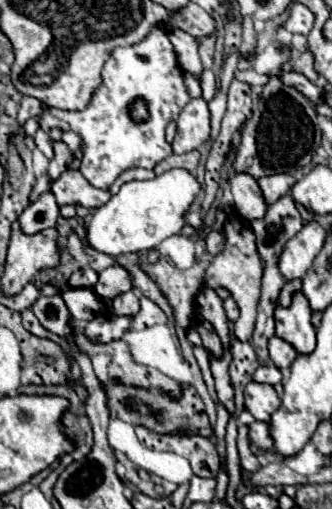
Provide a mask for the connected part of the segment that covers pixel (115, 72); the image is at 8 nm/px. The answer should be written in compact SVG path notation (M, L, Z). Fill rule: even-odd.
M153 28L149 36L125 48L115 48L105 62L103 68L103 84L95 90L91 104L81 112L65 112L57 108L49 108L47 112L41 110L37 98L23 96L19 108L19 124L25 124L27 118L41 114L41 128L47 132L51 128L61 128L63 132L73 130L83 138L83 160L81 160L81 174L93 184L95 188L109 190L115 178L135 166L153 168L157 162L167 158L173 150L165 140L165 126L171 120L177 120L183 106L191 100L187 88L183 84L183 74L173 52L173 46L167 38L163 28ZM133 98L145 98L149 106L149 120L147 122L133 122L127 114L127 104Z

